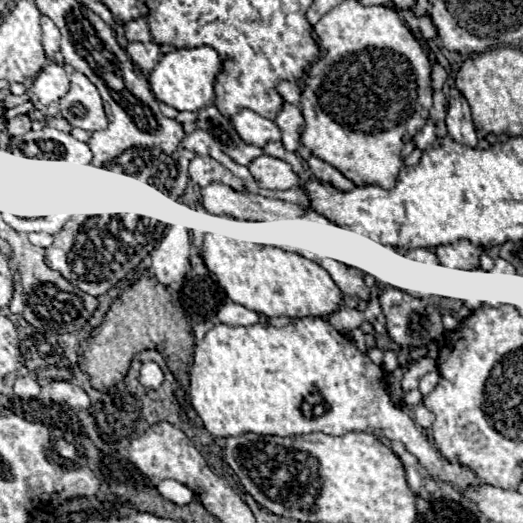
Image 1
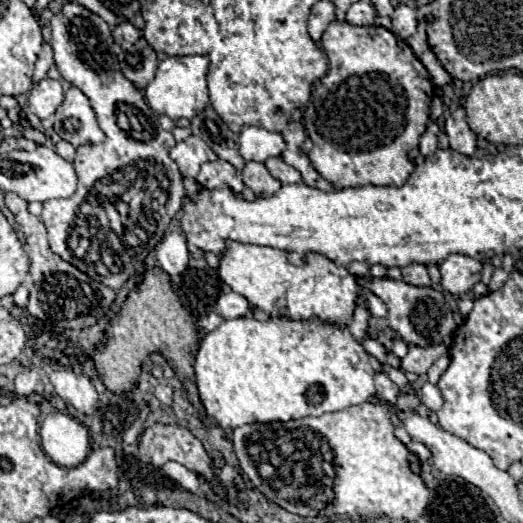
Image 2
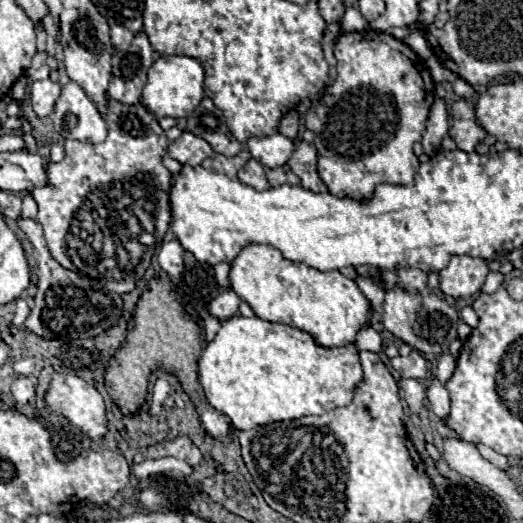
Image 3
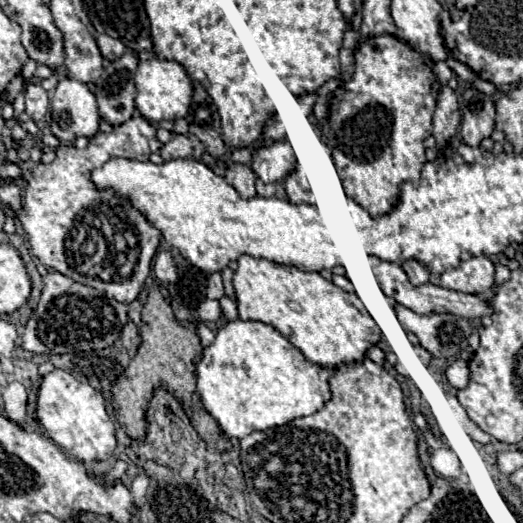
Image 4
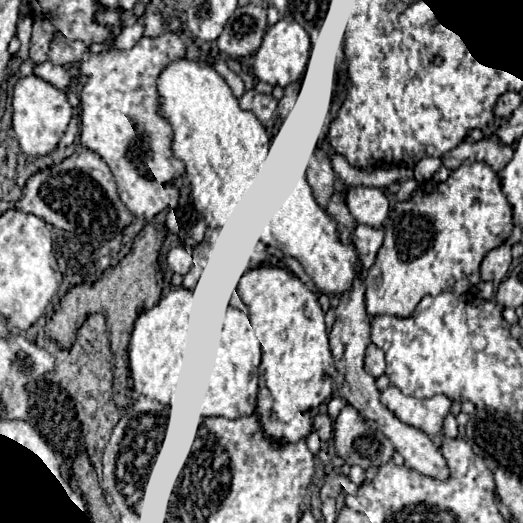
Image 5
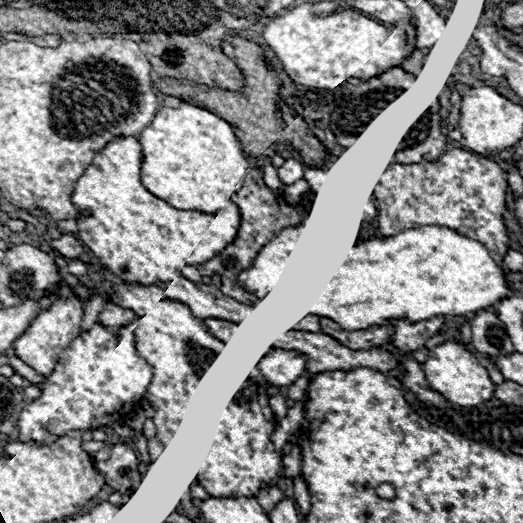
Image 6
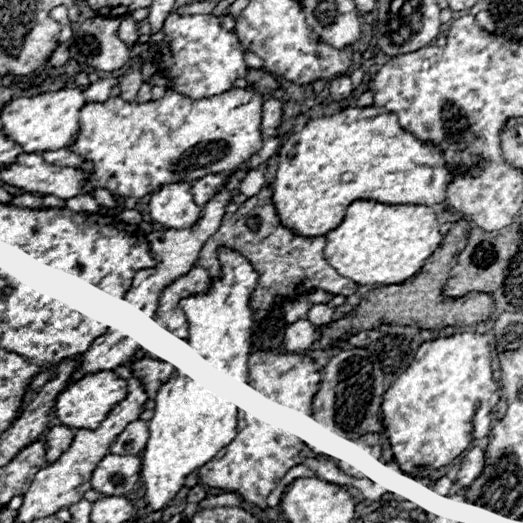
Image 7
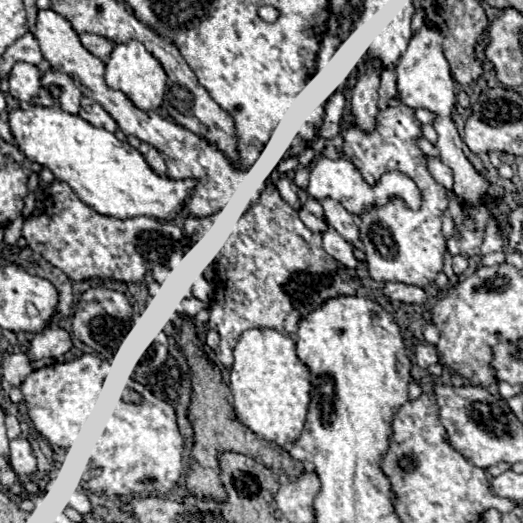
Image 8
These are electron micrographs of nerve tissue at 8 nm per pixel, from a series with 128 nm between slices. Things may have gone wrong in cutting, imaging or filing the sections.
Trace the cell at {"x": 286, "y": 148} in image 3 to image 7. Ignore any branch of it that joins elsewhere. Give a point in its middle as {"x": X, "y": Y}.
{"x": 172, "y": 206}

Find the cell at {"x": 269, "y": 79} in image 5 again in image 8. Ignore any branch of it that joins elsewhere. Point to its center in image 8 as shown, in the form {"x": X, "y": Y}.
{"x": 131, "y": 69}

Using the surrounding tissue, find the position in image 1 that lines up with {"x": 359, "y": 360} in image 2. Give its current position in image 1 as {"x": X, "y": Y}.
{"x": 355, "y": 375}

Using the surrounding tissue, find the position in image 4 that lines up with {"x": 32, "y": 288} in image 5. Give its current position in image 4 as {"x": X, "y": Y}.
{"x": 100, "y": 427}

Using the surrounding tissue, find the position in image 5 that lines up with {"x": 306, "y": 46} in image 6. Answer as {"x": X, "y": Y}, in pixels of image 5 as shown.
{"x": 33, "y": 296}

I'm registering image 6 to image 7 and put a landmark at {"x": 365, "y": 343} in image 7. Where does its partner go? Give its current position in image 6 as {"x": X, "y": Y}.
{"x": 311, "y": 119}

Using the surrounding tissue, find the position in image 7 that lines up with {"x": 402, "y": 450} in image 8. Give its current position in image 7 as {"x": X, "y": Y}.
{"x": 433, "y": 105}

